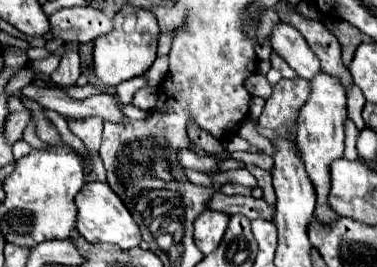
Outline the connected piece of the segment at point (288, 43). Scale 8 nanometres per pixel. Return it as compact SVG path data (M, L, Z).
M279 23L277 27L273 27L271 45L273 51L279 53L301 79L311 81L321 71L317 55L311 51L311 47L307 47L307 41L295 27L287 23Z

